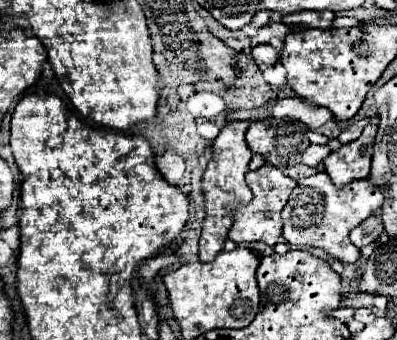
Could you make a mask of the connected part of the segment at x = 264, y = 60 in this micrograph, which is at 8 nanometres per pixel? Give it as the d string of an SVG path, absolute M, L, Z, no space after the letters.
M260 44L260 46L256 46L252 50L252 58L254 58L254 62L258 64L260 70L266 70L266 68L274 66L278 56L280 56L280 52L274 46L270 46L270 44Z

